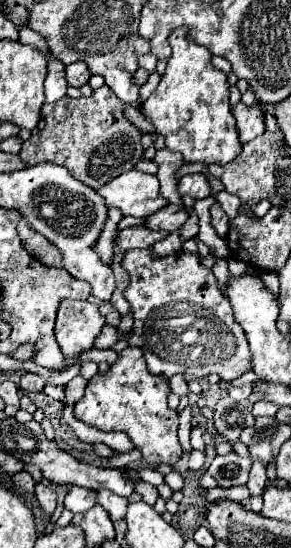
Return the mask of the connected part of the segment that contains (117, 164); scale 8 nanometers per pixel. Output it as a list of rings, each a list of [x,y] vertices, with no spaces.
[[[107,85],[97,89],[91,97],[71,99],[65,95],[59,101],[45,103],[43,121],[45,129],[31,135],[23,143],[19,157],[27,161],[27,165],[37,165],[43,161],[65,165],[75,179],[91,185],[93,189],[99,189],[107,181],[133,169],[143,157],[141,133],[125,117],[123,101],[119,101]]]

